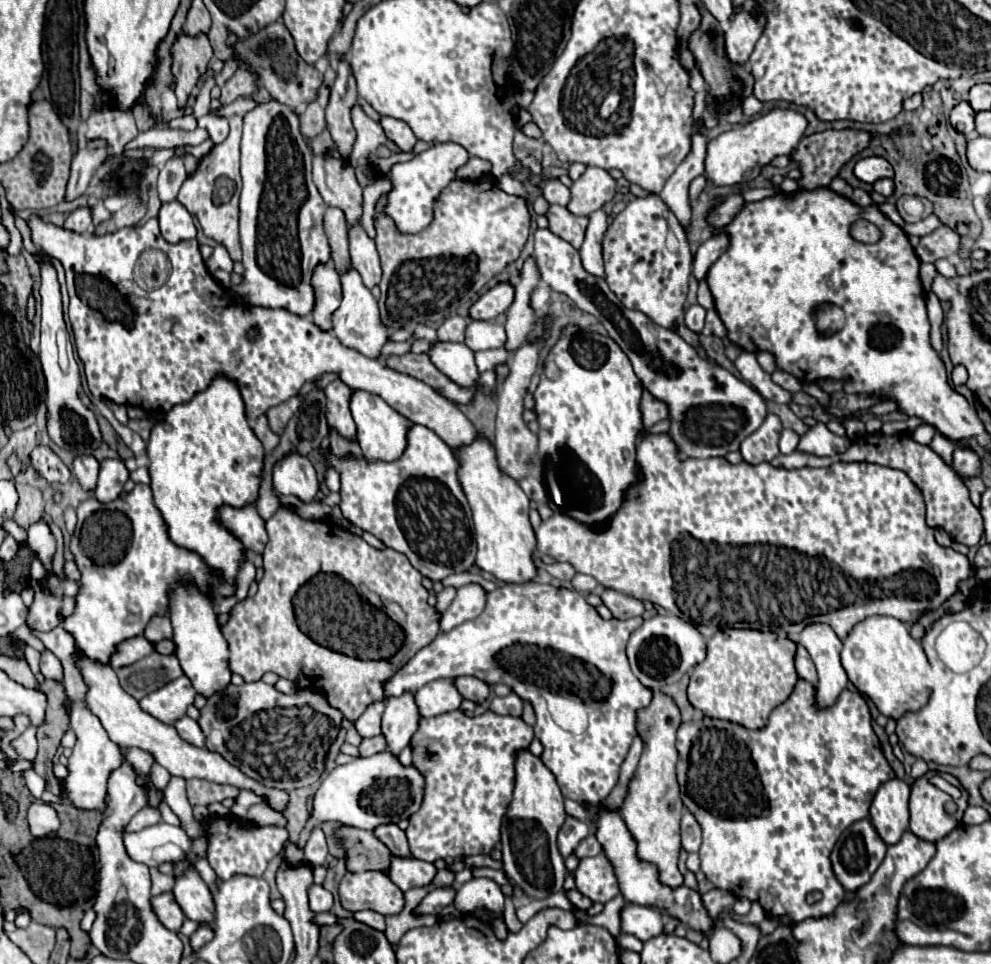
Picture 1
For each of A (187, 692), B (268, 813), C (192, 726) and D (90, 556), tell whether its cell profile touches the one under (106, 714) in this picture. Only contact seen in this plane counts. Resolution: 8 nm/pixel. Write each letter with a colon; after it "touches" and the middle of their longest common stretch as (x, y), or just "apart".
A: touches (156, 718)
B: touches (274, 808)
C: touches (186, 740)
D: touches (95, 661)

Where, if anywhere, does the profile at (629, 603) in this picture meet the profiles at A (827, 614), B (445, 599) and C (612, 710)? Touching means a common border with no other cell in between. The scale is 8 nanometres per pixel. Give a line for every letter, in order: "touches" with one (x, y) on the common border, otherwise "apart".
A: touches (624, 593)
B: apart
C: touches (625, 618)

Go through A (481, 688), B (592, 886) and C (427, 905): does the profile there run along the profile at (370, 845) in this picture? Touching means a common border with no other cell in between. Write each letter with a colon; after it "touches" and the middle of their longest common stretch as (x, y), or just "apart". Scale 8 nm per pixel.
A: apart
B: apart
C: apart

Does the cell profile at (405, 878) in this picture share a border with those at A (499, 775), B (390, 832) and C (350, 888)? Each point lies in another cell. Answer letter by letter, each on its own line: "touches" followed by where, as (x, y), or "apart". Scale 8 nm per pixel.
A: touches (422, 860)
B: touches (402, 856)
C: touches (395, 884)

